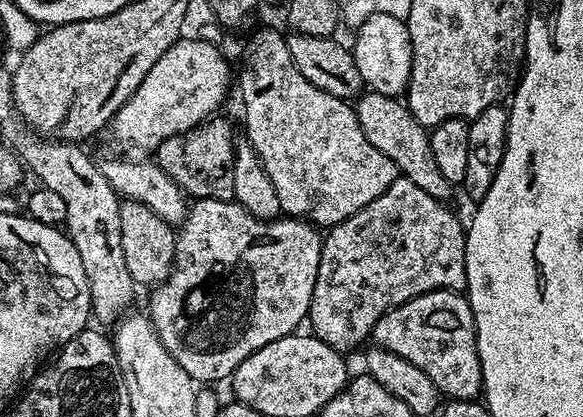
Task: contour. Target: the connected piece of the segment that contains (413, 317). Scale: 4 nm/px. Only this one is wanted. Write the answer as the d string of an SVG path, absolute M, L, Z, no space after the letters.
M434 290L383 314L371 329L374 345L385 348L401 360L409 360L437 384L440 395L452 398L480 397L483 389L481 360L475 339L475 321L471 305L462 293L454 290Z

